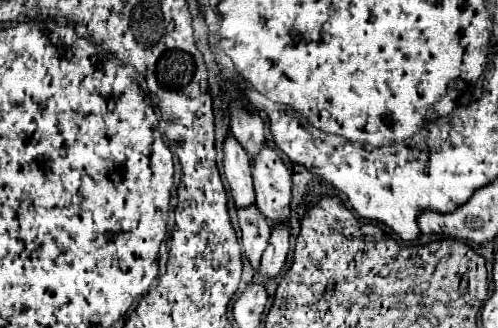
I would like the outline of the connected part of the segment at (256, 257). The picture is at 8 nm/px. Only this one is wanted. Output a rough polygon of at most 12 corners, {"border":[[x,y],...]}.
{"border":[[256,206],[238,210],[242,248],[254,268],[266,250],[270,224]]}

